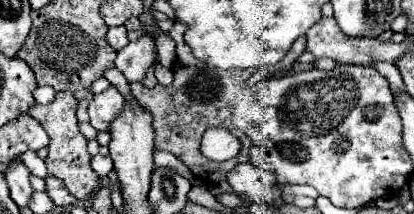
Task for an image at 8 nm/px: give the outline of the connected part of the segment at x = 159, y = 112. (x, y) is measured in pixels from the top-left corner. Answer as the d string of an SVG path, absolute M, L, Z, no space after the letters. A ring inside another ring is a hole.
M175 21L173 29L169 31L173 41L177 43L177 61L173 67L173 71L175 71L173 83L169 87L155 85L151 89L147 89L143 83L131 83L131 93L153 115L155 147L161 151L173 153L179 161L183 161L183 165L189 167L189 171L197 179L213 185L213 183L225 181L225 177L227 177L229 169L233 169L233 165L245 163L249 159L251 141L249 141L249 137L245 137L245 133L241 133L231 123L231 113L229 113L229 105L237 91L237 85L243 83L243 71L221 71L213 65L205 65L203 61L197 61L193 57L191 49L183 41L185 31L187 31L187 25L181 21ZM207 127L225 127L233 135L237 135L237 139L241 141L239 155L225 163L215 163L215 161L209 161L207 157L203 157L203 153L199 151L199 143L201 143L201 135Z

